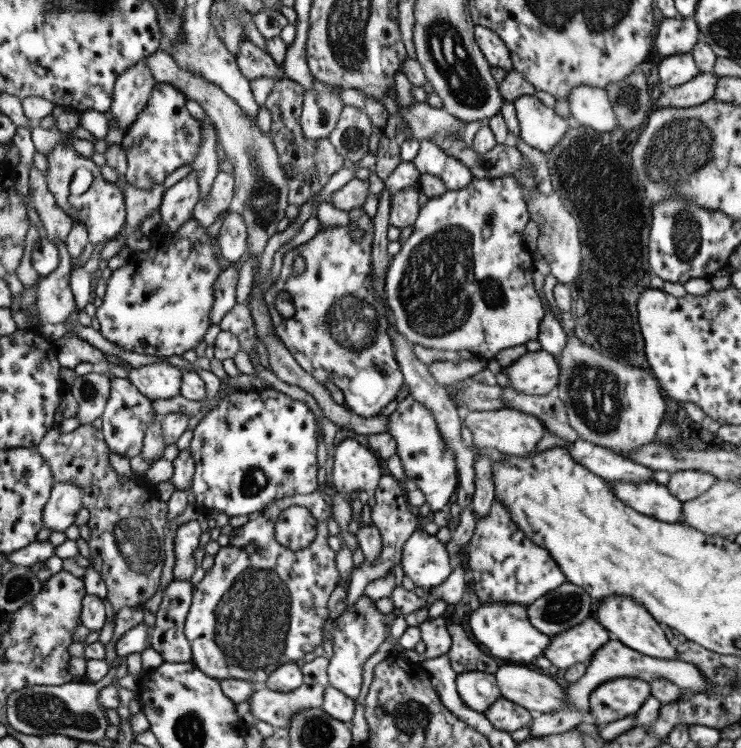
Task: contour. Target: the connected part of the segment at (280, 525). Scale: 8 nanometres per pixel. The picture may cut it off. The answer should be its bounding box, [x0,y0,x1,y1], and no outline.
[273,506,315,551]

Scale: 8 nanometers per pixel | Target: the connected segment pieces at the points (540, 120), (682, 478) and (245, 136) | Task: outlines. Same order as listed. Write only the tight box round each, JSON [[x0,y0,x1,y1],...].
[[512,94,569,153],[665,470,716,503],[145,49,287,257]]

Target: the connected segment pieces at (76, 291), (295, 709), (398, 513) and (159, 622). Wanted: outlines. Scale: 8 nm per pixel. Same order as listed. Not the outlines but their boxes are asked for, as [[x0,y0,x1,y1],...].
[[69,243,105,311],[246,655,328,729],[346,472,417,606],[150,580,193,663]]

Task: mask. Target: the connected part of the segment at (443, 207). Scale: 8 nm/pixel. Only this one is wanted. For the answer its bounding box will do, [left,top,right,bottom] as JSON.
[384,175,544,360]

